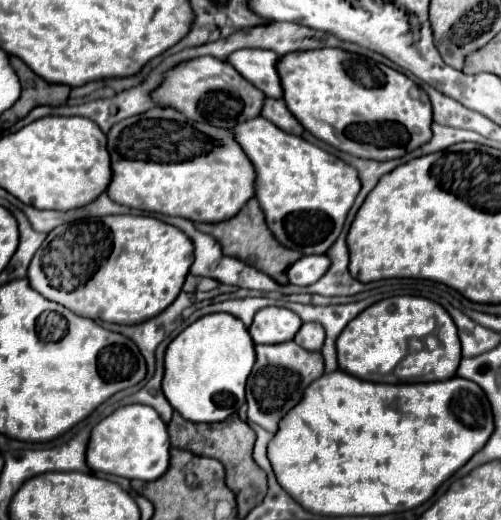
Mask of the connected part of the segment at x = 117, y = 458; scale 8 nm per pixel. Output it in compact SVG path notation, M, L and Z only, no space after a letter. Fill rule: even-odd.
M129 404L119 406L113 414L103 418L89 436L87 442L87 466L93 472L115 474L123 478L139 478L139 480L157 480L169 466L169 434L167 426L153 412L153 408L145 404Z

